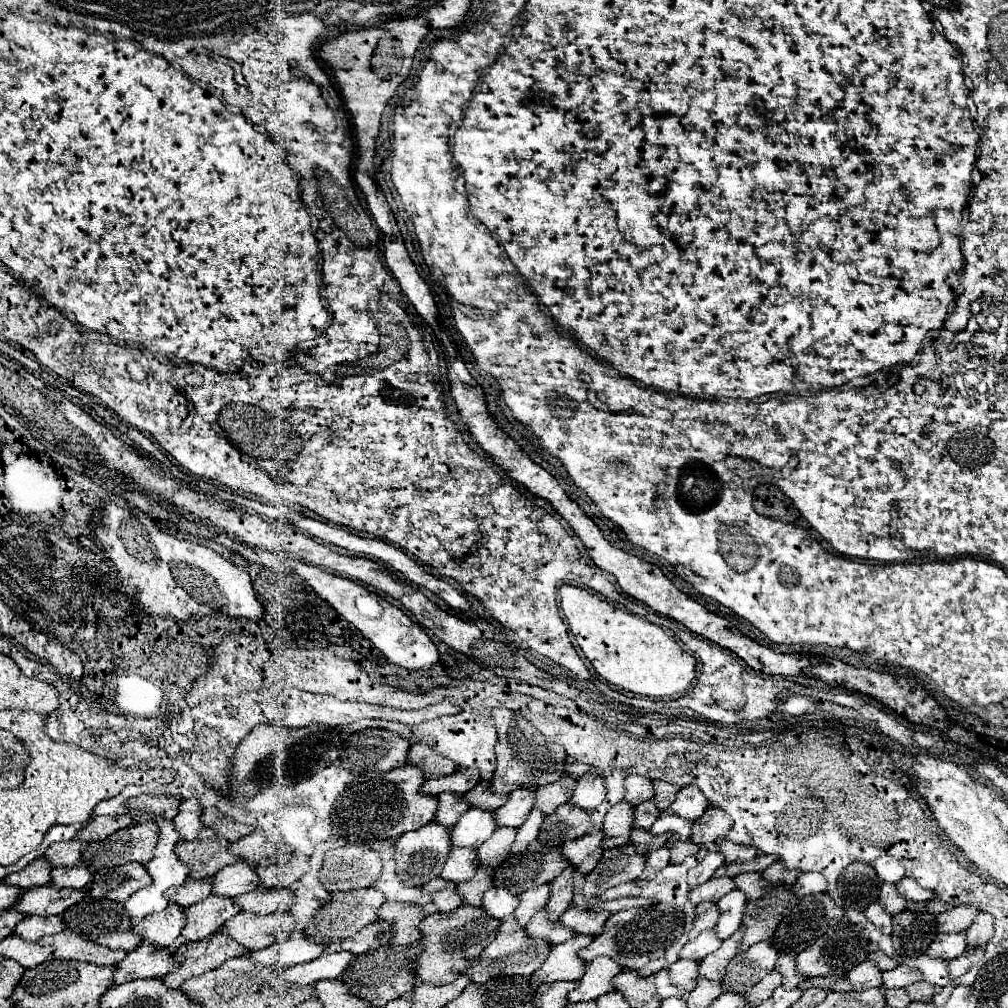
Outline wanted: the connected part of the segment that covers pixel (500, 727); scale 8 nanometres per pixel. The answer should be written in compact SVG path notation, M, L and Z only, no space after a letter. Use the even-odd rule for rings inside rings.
M493 713L495 727L497 727L497 767L491 779L491 791L493 793L505 793L509 795L511 791L525 787L541 787L555 783L561 773L563 773L563 763L565 763L565 751L561 745L547 741L527 719L523 719L519 713Z

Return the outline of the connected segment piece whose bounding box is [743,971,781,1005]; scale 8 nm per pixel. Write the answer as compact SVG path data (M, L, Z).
M771 971L771 973L765 975L753 989L749 989L743 997L745 997L745 1001L747 1001L749 1005L759 1005L759 1003L763 1003L765 999L771 997L771 993L773 993L773 989L775 989L777 985L781 985L781 975L779 975L777 971Z

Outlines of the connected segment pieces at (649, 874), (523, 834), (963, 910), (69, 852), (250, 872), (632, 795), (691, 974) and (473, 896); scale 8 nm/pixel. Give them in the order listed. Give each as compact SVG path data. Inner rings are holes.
M661 847L657 851L651 851L647 855L647 863L645 863L645 871L643 871L641 879L643 881L653 879L663 867L667 867L667 863L669 863L669 849L667 847Z
M531 809L527 821L517 829L517 835L515 835L515 841L511 845L511 853L523 853L527 849L527 845L531 841L535 841L535 837L539 835L539 827L543 823L543 813L539 809Z
M959 905L959 907L953 907L945 913L939 913L937 915L939 933L961 933L973 923L975 915L977 915L977 909L967 907L967 905Z
M73 839L67 843L49 845L43 857L47 857L47 861L51 861L53 867L73 867L81 861L81 851L83 851L83 843Z
M243 861L233 863L231 867L223 867L211 879L211 893L219 897L237 897L247 891L253 891L259 883L255 869Z
M629 775L625 779L625 797L623 797L623 801L627 801L631 807L639 805L641 801L647 801L651 795L653 795L651 779L641 777L641 775Z
M679 959L675 961L669 969L669 979L675 987L679 987L681 991L689 993L695 989L695 983L699 979L699 971L697 971L697 961L685 961Z
M479 867L473 879L457 885L457 893L463 897L465 903L469 903L469 905L473 905L473 907L479 907L483 893L493 885L491 879L493 879L493 869L489 869L489 867L485 867L485 869Z

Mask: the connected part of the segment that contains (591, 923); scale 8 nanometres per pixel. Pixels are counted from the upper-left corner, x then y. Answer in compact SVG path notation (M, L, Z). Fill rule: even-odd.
M571 907L559 917L559 923L577 935L593 935L595 937L601 933L607 917L609 917L607 911L593 913L593 911L581 911L577 907Z

